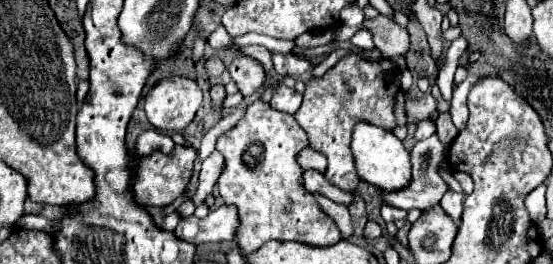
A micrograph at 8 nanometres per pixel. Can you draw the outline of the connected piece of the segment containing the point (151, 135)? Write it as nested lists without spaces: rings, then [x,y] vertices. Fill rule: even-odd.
[[[155,130],[146,131],[137,139],[135,147],[136,158],[147,156],[155,149],[159,149],[163,153],[171,153],[173,141],[171,141],[171,137],[167,137],[167,135],[163,135]]]

